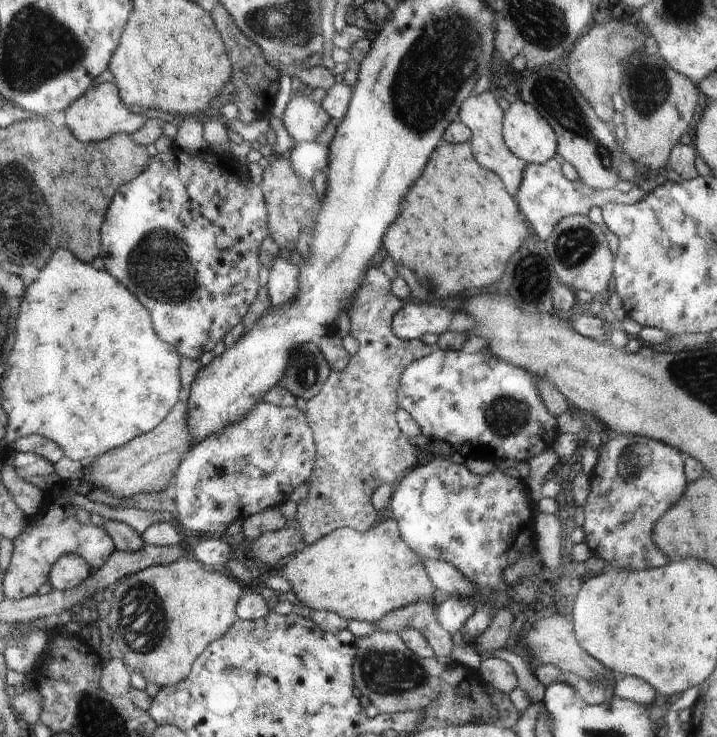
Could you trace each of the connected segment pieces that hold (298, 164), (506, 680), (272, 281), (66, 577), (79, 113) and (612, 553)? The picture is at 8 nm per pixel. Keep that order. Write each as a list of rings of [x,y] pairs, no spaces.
[[[302,141],[293,148],[288,160],[300,177],[312,181],[318,172],[325,172],[328,153],[329,148],[318,142]]]
[[[486,658],[478,669],[483,682],[494,690],[509,695],[519,687],[513,667],[500,658]]]
[[[278,255],[272,259],[268,270],[267,291],[271,305],[283,307],[299,295],[299,268]]]
[[[68,553],[63,554],[51,566],[48,581],[52,588],[66,592],[71,591],[71,588],[78,587],[80,583],[88,579],[88,574],[90,574],[90,568],[83,557]]]
[[[101,83],[91,87],[86,94],[79,96],[65,112],[66,126],[84,143],[95,143],[110,139],[112,135],[126,133],[131,135],[145,123],[146,116],[140,112],[132,113],[119,97],[116,83]]]
[[[620,434],[600,446],[583,507],[584,543],[590,553],[615,569],[646,570],[668,564],[666,555],[654,546],[654,526],[680,500],[686,486],[688,480],[684,478],[684,458],[668,444]]]

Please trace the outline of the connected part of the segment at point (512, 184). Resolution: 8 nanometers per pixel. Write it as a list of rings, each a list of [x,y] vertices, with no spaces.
[[[489,90],[476,96],[470,95],[461,104],[458,118],[470,129],[471,138],[469,143],[476,162],[482,168],[495,172],[504,182],[504,186],[510,192],[510,196],[517,199],[527,162],[512,154],[504,142],[503,110],[498,105],[494,95]]]

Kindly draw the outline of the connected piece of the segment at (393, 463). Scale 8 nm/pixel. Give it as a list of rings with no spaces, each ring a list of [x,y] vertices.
[[[381,266],[368,268],[366,276],[350,298],[346,310],[350,319],[350,335],[358,340],[359,350],[350,355],[344,370],[330,371],[324,386],[306,404],[306,420],[313,432],[316,445],[316,458],[309,478],[308,496],[297,504],[296,526],[303,532],[305,546],[315,543],[333,530],[350,527],[360,532],[370,530],[376,522],[378,511],[371,501],[372,493],[385,482],[396,482],[404,478],[417,465],[417,455],[421,450],[410,444],[409,438],[399,429],[396,422],[398,410],[398,382],[404,368],[430,354],[432,348],[420,339],[405,341],[392,332],[392,319],[406,301],[396,297],[391,290],[391,280]]]

